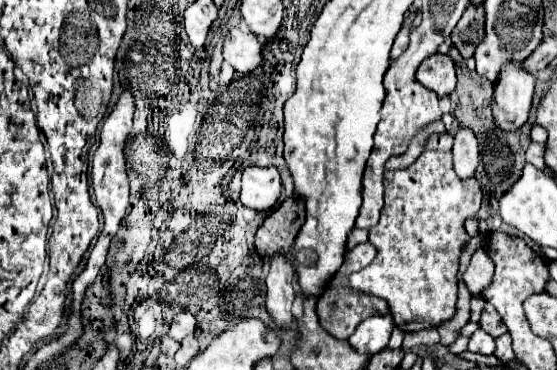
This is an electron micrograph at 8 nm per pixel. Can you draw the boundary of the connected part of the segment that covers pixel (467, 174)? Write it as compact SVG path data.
M460 128L454 132L454 170L462 180L474 178L474 172L480 164L480 146L472 130Z

